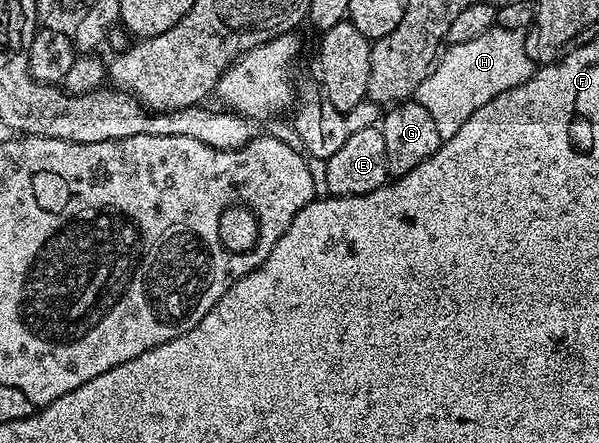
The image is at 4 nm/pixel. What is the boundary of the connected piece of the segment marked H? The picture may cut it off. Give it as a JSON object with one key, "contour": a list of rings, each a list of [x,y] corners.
{"contour":[[[493,28],[482,32],[482,36],[474,36],[474,40],[449,45],[436,63],[434,72],[422,80],[414,98],[426,108],[426,112],[430,112],[438,127],[438,136],[443,140],[454,136],[454,132],[458,132],[458,128],[462,128],[482,104],[490,104],[494,96],[518,88],[518,84],[530,80],[533,72],[534,62],[525,35],[518,30]]]}

